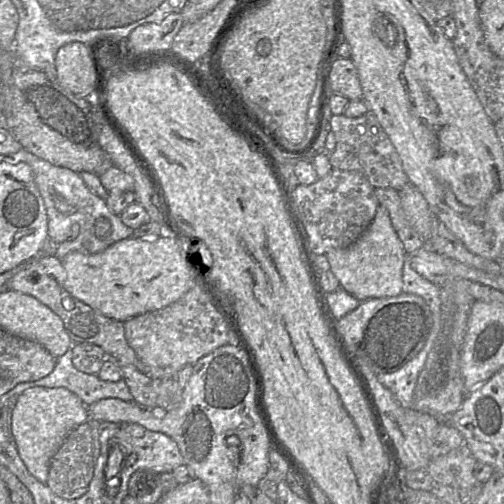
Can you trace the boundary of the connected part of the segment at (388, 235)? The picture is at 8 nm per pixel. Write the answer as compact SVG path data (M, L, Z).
M378 207L371 224L354 243L346 248L331 249L326 256L340 287L360 302L371 298L394 297L402 293L406 252L385 207Z

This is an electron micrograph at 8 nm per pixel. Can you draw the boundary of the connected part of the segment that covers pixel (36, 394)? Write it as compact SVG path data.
M33 387L25 390L13 409L11 431L18 454L29 473L45 484L51 459L67 435L87 420L87 406L75 393L66 388Z

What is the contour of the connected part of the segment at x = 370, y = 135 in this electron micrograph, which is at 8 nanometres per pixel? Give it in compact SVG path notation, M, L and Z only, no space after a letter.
M368 111L358 118L349 118L343 114L332 115L330 128L336 141L335 149L329 155L333 169L357 171L364 175L374 188L401 191L410 185L400 156L375 114Z

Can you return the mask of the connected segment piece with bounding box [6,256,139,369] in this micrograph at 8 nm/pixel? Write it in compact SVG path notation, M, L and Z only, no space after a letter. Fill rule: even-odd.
M55 256L35 258L26 263L7 283L9 290L34 297L53 311L63 322L73 344L90 343L99 346L107 355L116 361L132 364L137 367L139 360L135 351L125 338L124 322L108 318L89 305L73 297L65 288L67 274L61 260Z

